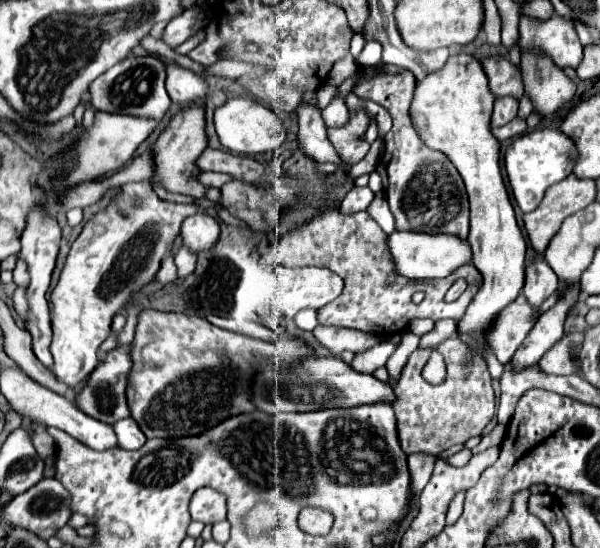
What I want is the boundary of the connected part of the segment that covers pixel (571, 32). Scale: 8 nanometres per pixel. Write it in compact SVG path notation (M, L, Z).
M552 16L546 22L536 22L534 18L520 18L520 46L538 46L546 50L546 54L552 56L560 68L578 68L584 58L584 50L576 36L574 22L562 16Z

